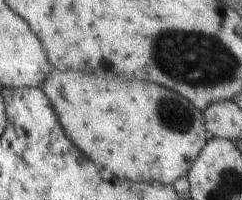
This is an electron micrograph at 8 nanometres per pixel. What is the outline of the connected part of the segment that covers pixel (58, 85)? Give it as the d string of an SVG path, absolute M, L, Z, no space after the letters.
M52 69L39 85L49 99L56 119L65 136L88 159L116 173L116 177L138 182L158 182L171 184L185 175L191 161L206 143L201 110L190 105L190 101L178 97L174 91L164 89L154 83L144 81L122 81L118 77L94 77L78 71L58 71Z

